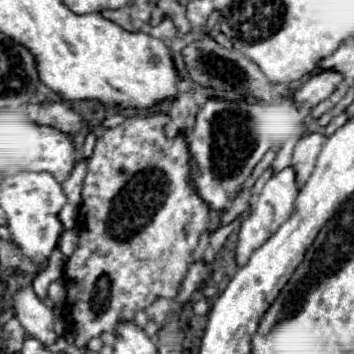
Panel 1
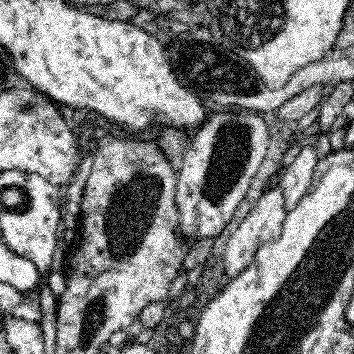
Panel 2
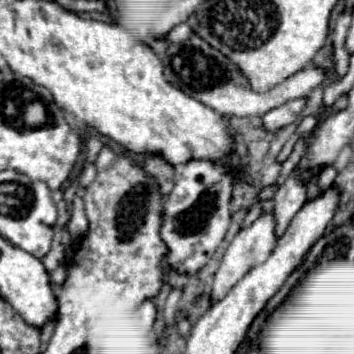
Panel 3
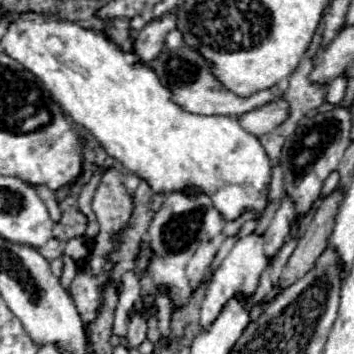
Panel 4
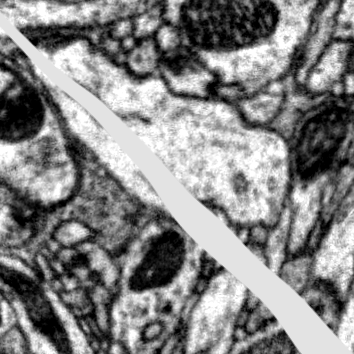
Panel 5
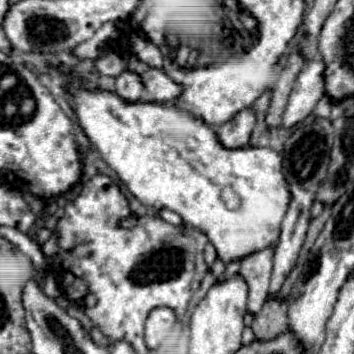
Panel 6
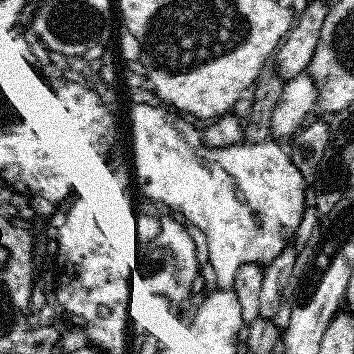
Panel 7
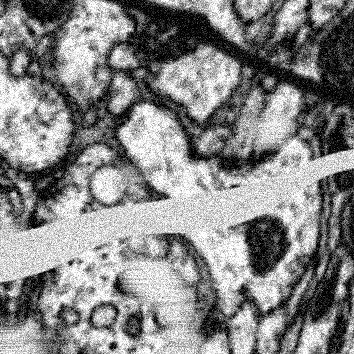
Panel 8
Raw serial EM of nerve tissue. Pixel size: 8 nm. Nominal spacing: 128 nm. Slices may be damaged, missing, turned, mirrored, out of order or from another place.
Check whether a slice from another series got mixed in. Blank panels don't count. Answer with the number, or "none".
none

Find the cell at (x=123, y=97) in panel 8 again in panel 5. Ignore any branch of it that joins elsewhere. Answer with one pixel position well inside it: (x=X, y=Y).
(x=144, y=59)

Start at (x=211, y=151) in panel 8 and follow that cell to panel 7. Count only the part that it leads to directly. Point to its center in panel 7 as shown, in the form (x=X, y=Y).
(x=228, y=130)

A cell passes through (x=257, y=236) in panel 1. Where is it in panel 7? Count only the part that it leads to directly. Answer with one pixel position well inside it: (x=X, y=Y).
(x=211, y=345)

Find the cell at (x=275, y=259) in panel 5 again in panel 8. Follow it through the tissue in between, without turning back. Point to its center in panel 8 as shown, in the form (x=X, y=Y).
(x=243, y=328)

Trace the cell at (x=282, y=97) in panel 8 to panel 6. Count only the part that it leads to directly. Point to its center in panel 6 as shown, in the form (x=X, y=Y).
(x=310, y=85)

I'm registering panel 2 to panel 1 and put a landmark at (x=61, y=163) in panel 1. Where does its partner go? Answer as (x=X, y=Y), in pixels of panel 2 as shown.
(x=61, y=163)

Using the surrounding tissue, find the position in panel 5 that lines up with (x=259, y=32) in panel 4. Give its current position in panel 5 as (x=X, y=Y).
(x=267, y=24)

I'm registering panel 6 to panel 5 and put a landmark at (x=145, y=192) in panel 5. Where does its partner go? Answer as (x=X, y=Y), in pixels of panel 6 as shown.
(x=151, y=186)

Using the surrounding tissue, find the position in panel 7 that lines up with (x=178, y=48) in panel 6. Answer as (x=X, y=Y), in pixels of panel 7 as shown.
(x=173, y=40)

